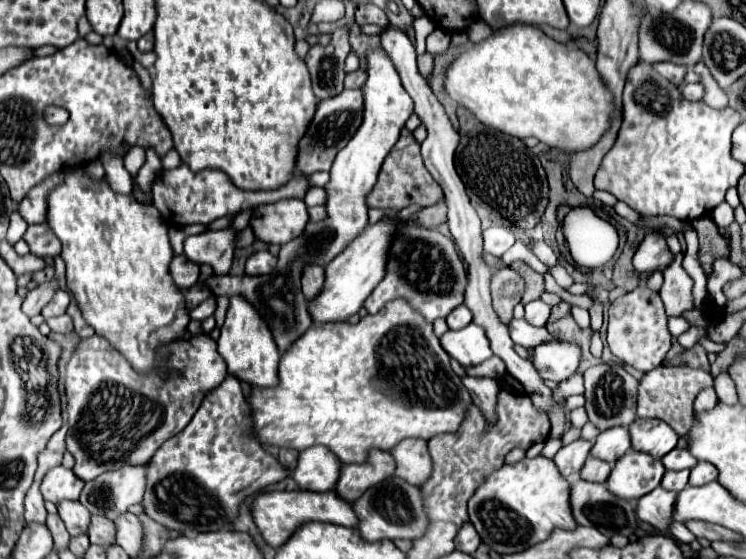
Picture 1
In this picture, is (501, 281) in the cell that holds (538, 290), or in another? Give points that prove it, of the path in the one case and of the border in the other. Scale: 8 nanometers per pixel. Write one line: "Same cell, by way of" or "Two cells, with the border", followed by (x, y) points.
Two cells, with the border (511, 267), (516, 272), (518, 272), (518, 274), (520, 274), (520, 276), (524, 279), (525, 282), (525, 294), (522, 296), (521, 302)

